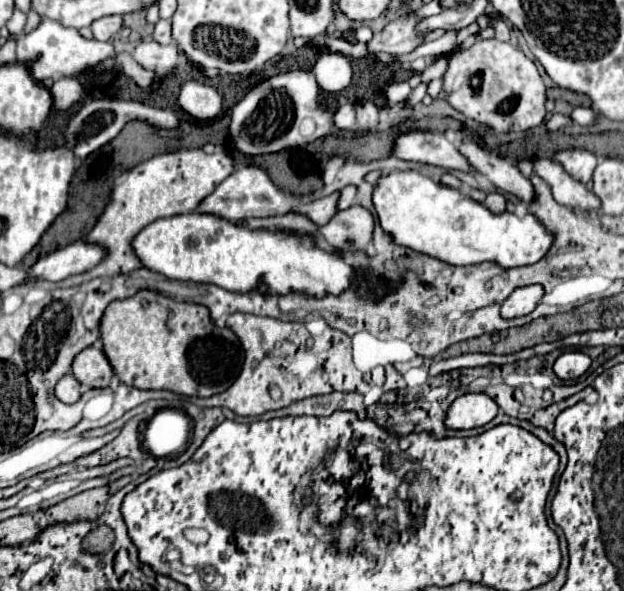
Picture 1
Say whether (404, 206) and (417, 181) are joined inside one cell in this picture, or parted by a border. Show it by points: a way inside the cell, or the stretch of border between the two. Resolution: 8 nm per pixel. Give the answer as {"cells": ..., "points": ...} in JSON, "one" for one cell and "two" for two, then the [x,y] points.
{"cells":"one","points":[[416,194]]}

